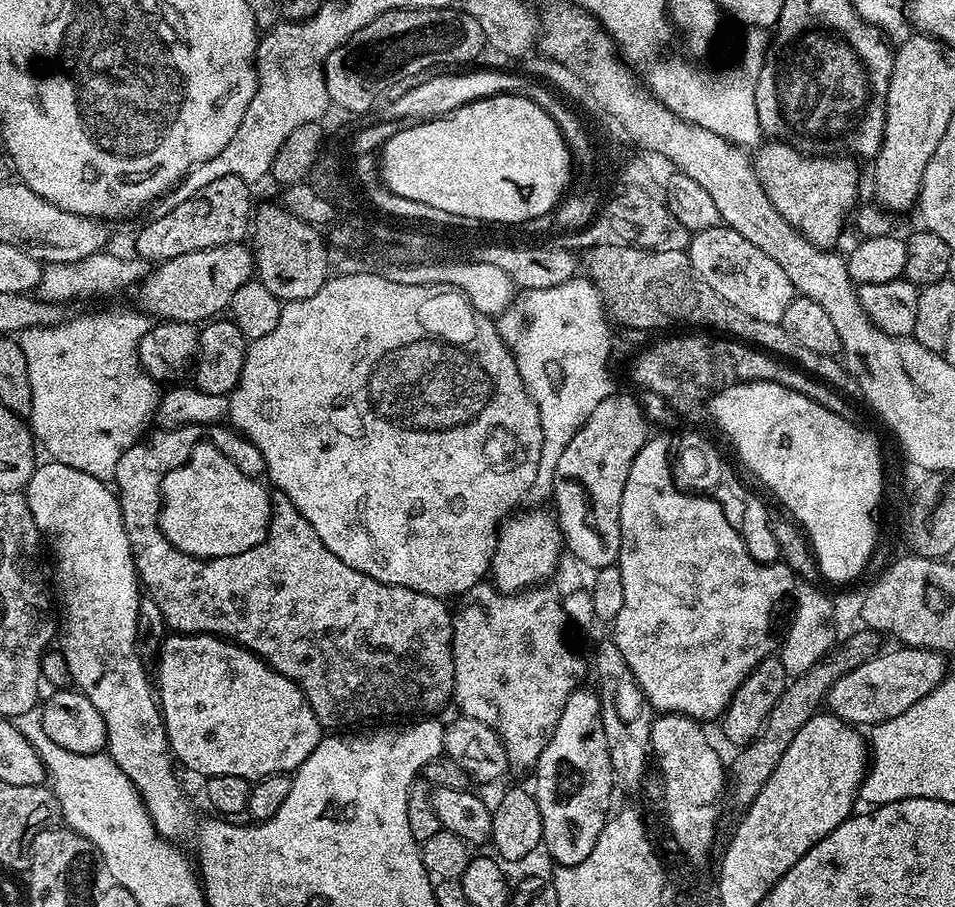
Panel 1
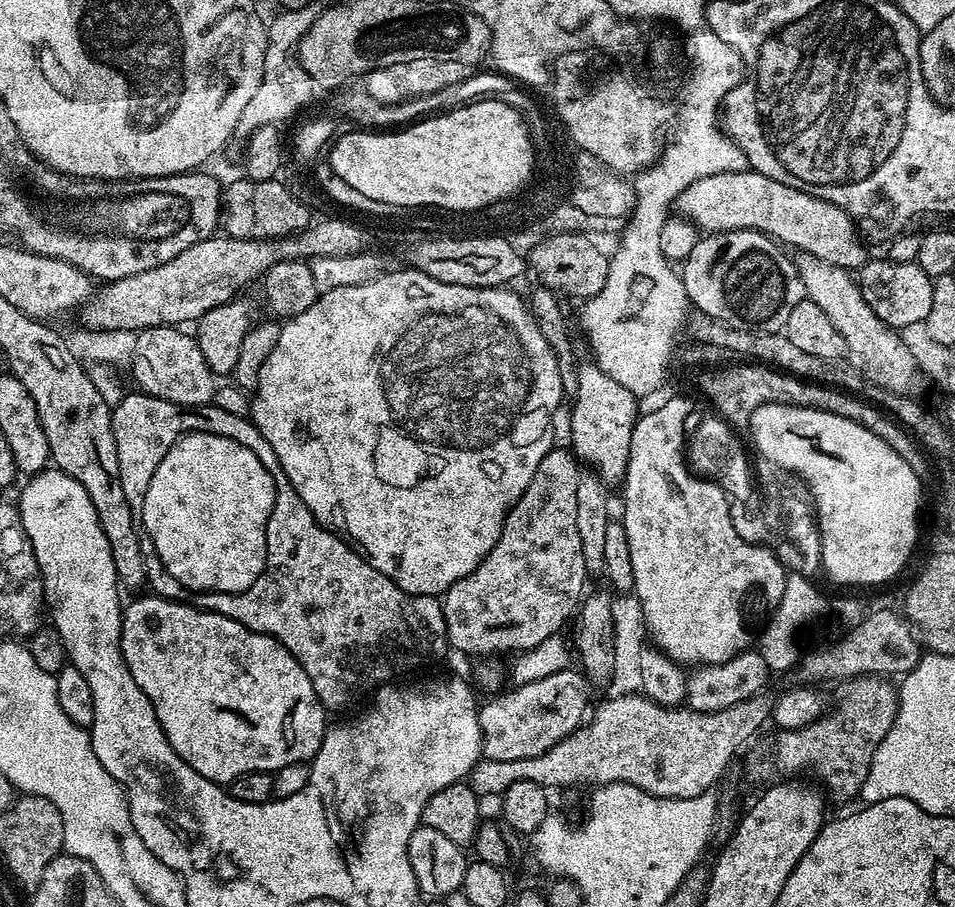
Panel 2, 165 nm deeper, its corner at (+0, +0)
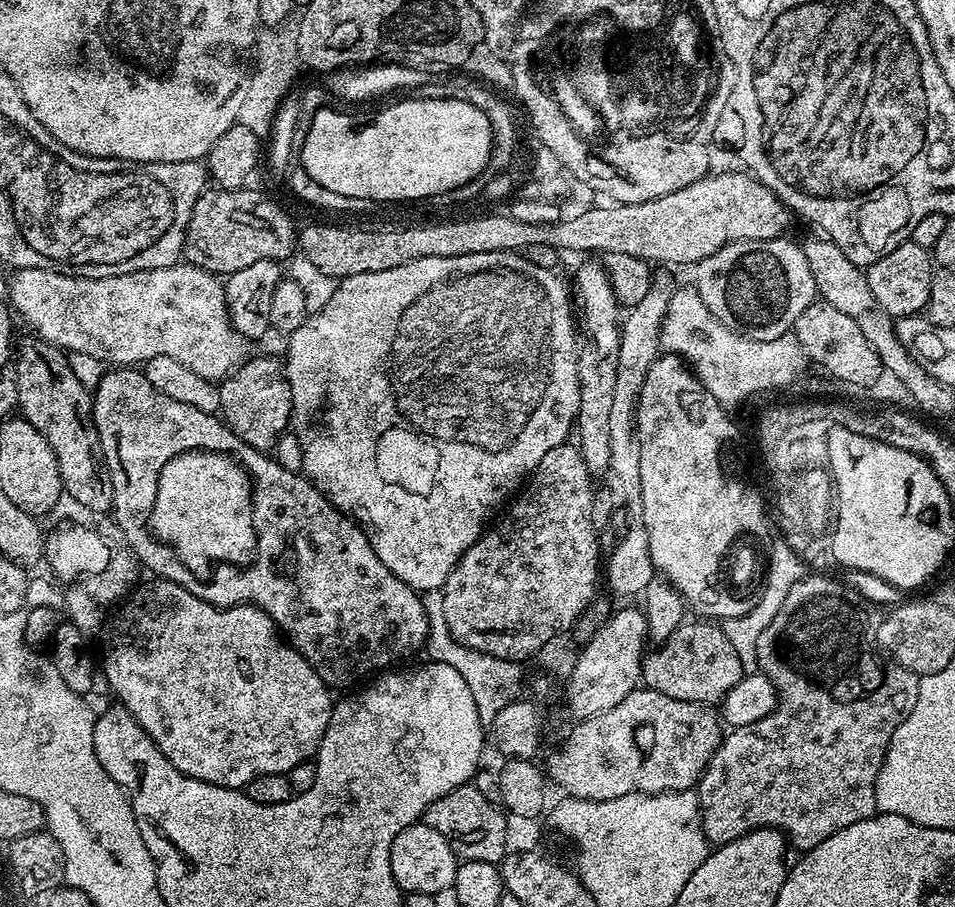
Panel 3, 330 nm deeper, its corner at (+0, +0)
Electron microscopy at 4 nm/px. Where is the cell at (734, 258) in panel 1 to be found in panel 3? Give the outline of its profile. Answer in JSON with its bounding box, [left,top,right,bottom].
[694,240,817,340]

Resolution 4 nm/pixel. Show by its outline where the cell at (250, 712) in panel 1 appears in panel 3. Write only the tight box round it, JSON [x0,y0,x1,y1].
[102,578,334,789]

